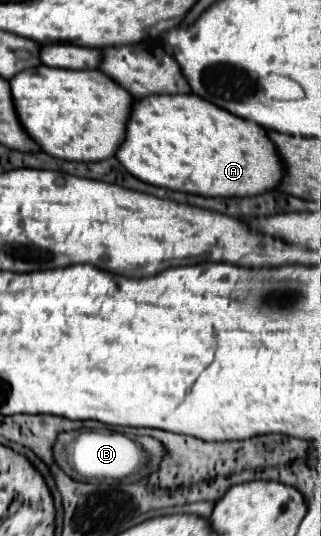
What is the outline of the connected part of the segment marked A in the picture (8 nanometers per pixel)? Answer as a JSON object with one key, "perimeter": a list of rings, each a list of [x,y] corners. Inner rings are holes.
{"perimeter":[[[178,94],[178,96],[148,96],[136,100],[126,140],[116,152],[116,158],[122,166],[142,182],[162,186],[168,190],[198,194],[198,196],[222,196],[222,198],[244,198],[258,196],[268,190],[274,190],[284,180],[284,164],[278,156],[274,142],[268,138],[268,132],[256,122],[248,122],[230,114],[224,108],[214,106],[212,102],[196,94]]]}

